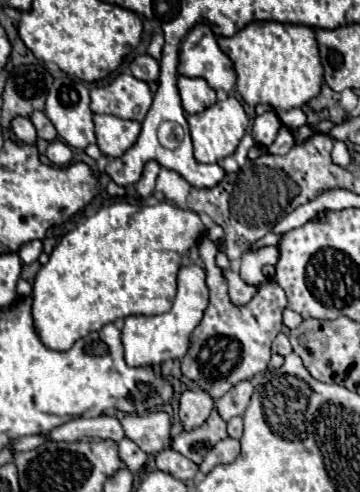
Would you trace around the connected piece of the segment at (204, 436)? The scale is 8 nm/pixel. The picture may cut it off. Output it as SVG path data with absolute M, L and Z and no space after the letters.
M214 409L202 427L198 427L190 433L178 435L172 443L172 449L180 451L182 455L188 455L188 459L192 459L194 463L200 465L204 455L208 453L208 449L212 449L218 441L222 441L226 437L228 437L226 421Z

